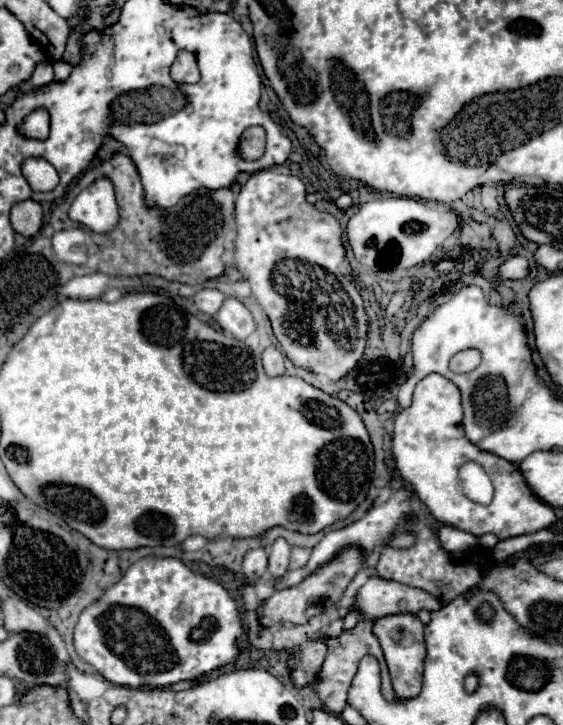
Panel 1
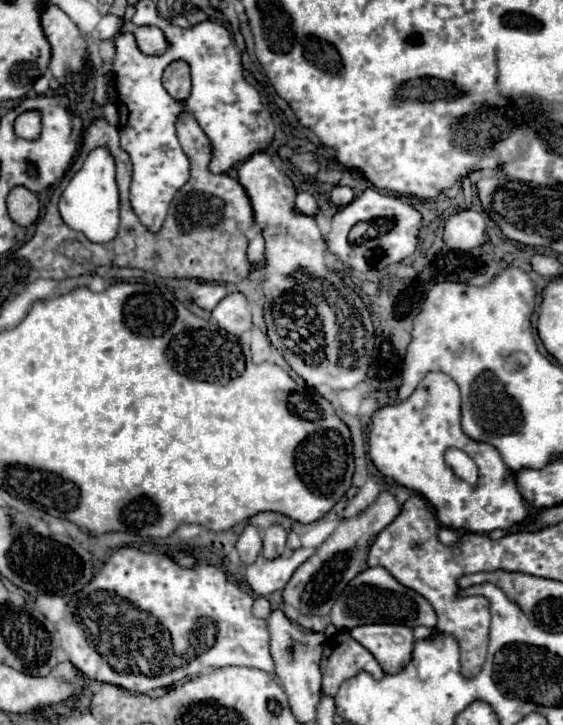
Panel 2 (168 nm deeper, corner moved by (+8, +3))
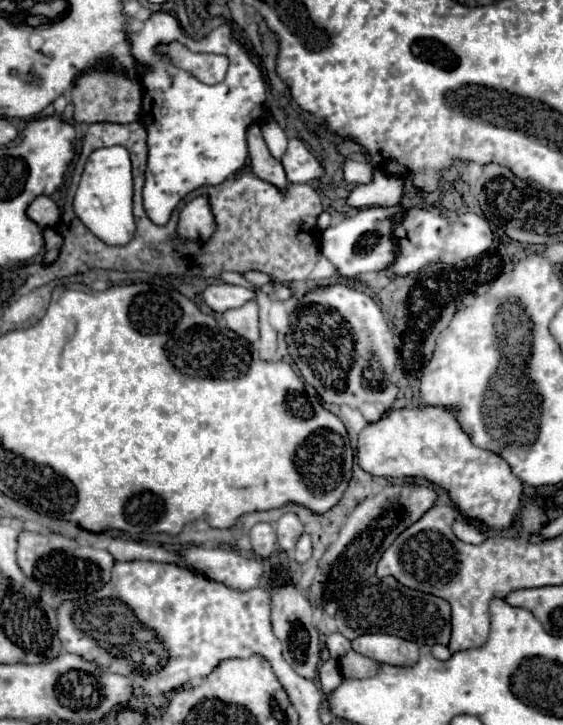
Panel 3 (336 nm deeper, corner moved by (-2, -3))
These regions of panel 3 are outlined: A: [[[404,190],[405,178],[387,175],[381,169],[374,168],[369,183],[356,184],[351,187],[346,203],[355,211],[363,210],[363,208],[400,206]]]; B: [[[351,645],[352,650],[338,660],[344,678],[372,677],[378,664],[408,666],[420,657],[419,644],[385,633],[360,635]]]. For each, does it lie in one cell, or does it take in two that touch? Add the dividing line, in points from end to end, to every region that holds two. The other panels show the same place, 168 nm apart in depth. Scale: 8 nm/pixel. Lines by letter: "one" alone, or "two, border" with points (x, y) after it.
A: one
B: two, border (352, 650), (354, 649), (371, 658), (377, 664)

